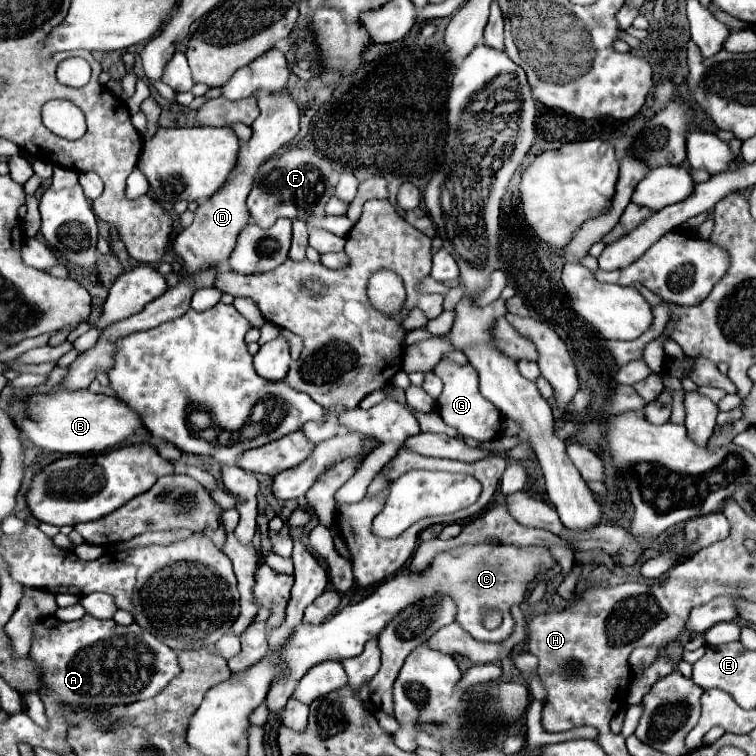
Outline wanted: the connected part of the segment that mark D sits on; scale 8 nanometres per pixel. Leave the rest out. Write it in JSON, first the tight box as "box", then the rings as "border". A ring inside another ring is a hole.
{"box":[173,93,301,275],"border":[[[271,93],[271,95],[261,95],[259,97],[259,117],[253,123],[253,137],[241,147],[239,151],[239,161],[237,167],[233,169],[231,177],[227,183],[207,201],[203,201],[197,211],[195,211],[195,221],[183,229],[175,241],[173,241],[173,251],[183,259],[187,275],[193,275],[199,269],[205,267],[223,267],[229,261],[229,255],[235,247],[239,231],[249,223],[249,213],[245,199],[253,187],[253,177],[257,175],[257,169],[261,167],[263,161],[273,157],[283,145],[291,143],[293,137],[299,131],[299,117],[301,111],[297,103],[293,101],[291,95],[287,93]]]}

